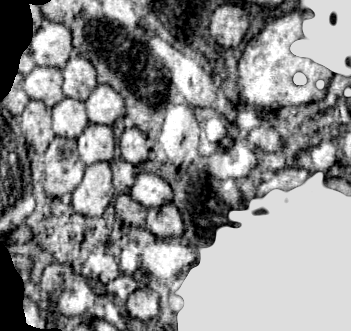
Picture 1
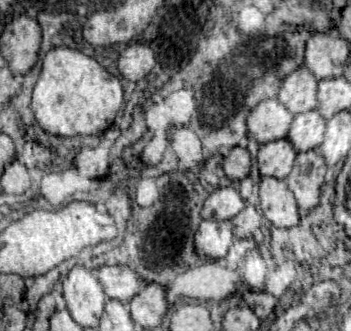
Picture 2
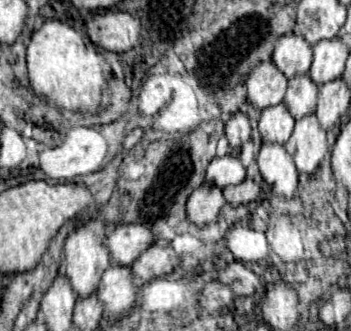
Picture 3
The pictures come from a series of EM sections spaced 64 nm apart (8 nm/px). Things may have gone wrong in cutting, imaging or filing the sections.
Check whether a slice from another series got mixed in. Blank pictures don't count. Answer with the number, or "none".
none

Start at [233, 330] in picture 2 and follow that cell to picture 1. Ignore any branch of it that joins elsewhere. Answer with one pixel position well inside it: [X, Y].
[142, 305]

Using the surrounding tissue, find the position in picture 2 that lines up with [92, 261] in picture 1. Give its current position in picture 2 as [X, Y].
[291, 277]

